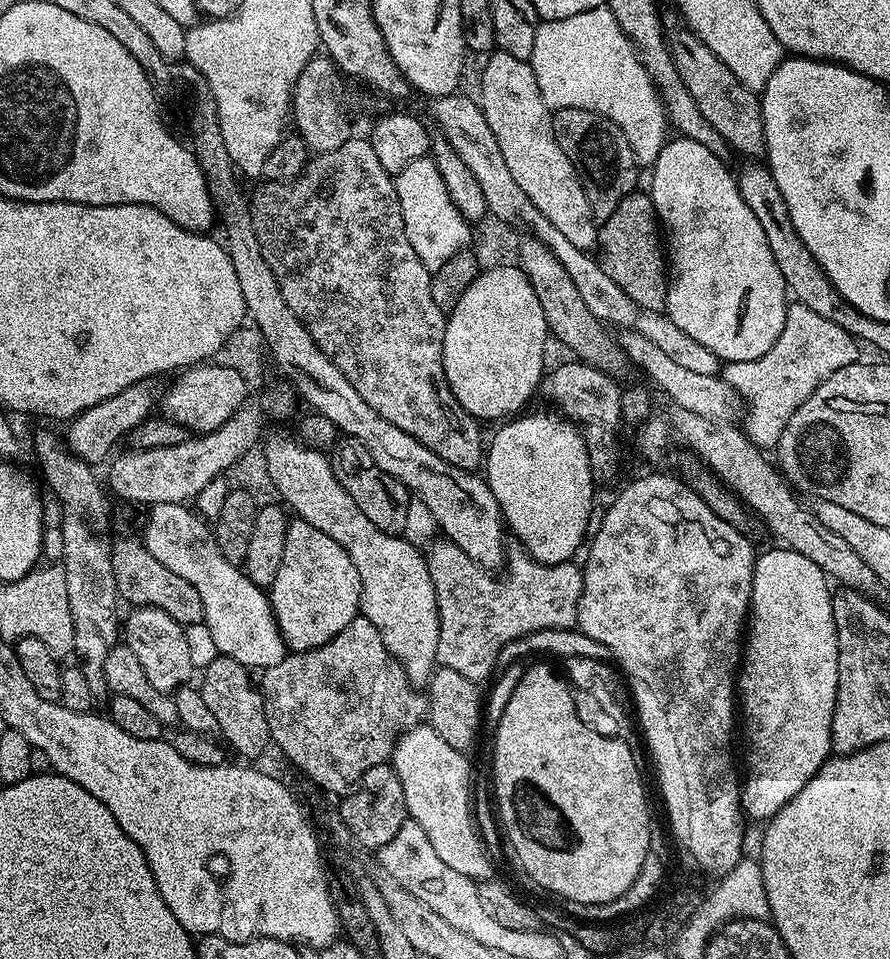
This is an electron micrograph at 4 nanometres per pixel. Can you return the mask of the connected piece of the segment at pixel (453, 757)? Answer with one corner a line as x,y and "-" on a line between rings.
421,722
402,733
392,750
390,763
402,782
411,823
426,830
426,838
430,838
430,846
434,846
438,858
458,870
458,874
483,882
493,872
472,817
472,772
468,769
468,759
465,753
449,746
427,723

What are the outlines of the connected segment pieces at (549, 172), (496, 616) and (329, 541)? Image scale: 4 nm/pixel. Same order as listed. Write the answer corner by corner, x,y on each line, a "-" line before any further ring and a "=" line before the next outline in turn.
493,51
484,64
484,89
478,95
478,103
484,112
486,122
494,130
494,139
498,141
498,150
502,150
502,159
510,166
510,175
514,182
522,186
522,194
530,198
534,207
550,218
566,234
569,242
585,250
592,250
598,244
598,222
591,216
586,202
586,194
580,186
580,176
573,172
572,164
564,159
562,146
556,144
554,130
550,121
550,110
538,90
538,78
534,78
534,70
527,60
514,58
514,54
=
447,538
433,539
427,549
426,559
440,615
436,662
441,668
462,674
462,678
484,682
488,675
496,672
498,654
502,654
505,646
532,632
551,628
576,628
578,602
582,598
584,585
584,574
579,563
540,564
519,543
512,542
506,548
506,567
502,572
504,577
495,580
491,571
477,566
453,540
=
293,519
286,530
286,551
282,553
282,566
278,566
270,599
278,630
292,652
320,648
352,627
357,619
360,612
358,566
350,562
350,554
330,534
314,530
310,522

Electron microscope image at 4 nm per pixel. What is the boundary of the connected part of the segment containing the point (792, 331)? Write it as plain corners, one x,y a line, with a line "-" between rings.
789,303
782,334
778,334
774,346
770,346
762,358
728,362
722,368
723,380
743,403
744,400
748,403
748,417
742,423
742,431
750,443
761,450
775,449
794,410
798,410
830,374
857,363
861,359
859,347
856,337
830,322
830,318
814,314
810,306

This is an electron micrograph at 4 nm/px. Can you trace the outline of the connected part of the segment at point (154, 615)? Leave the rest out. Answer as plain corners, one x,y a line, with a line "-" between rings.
139,606
131,609
132,613
125,615
122,620
122,640
128,645
134,654
138,654
138,662
150,678
150,683
157,690
169,694
176,689
185,687
188,680
194,675
194,669
190,662
190,646
186,646
185,625
178,623
166,610
157,608
142,608

